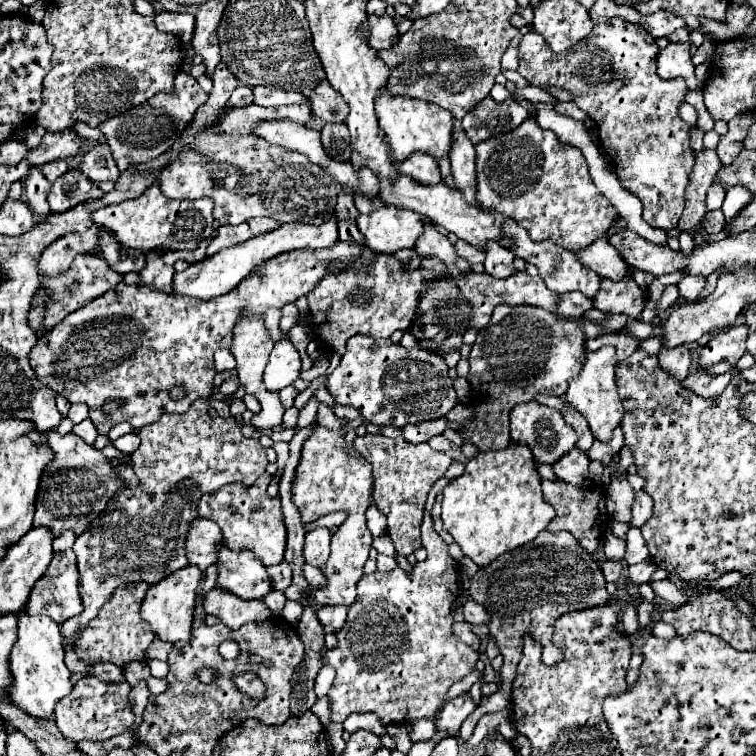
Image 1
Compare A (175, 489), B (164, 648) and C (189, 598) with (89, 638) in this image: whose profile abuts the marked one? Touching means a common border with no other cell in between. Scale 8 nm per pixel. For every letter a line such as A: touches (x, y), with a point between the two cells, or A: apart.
A: touches (105, 602)
B: touches (148, 648)
C: touches (141, 617)

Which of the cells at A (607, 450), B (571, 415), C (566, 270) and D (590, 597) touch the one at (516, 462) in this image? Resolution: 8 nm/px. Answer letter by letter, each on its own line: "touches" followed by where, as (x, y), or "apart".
A: apart
B: apart
C: apart
D: touches (513, 549)

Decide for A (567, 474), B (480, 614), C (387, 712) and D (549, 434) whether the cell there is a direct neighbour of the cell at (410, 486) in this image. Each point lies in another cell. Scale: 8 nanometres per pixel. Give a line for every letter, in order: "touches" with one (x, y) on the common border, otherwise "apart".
A: apart
B: apart
C: touches (420, 527)
D: apart

